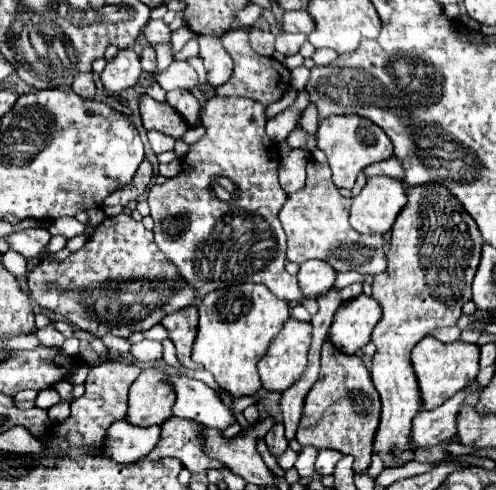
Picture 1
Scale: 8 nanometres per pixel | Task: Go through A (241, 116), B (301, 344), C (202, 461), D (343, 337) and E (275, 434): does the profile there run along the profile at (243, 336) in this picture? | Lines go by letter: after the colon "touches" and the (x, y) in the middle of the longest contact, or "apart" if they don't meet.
A: touches (221, 290)
B: touches (266, 351)
C: apart
D: apart
E: apart

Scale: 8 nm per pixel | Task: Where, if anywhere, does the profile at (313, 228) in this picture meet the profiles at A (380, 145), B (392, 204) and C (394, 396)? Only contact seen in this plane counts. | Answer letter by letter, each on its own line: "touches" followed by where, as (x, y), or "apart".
A: touches (331, 176)
B: touches (357, 230)
C: touches (386, 262)

